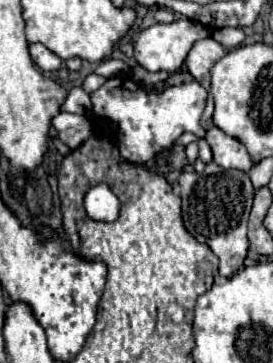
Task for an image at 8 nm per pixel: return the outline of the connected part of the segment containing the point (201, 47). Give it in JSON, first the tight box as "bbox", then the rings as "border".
{"bbox":[187,37,225,87],"border":[[[207,37],[207,39],[201,39],[197,41],[189,55],[187,55],[187,69],[189,73],[199,81],[203,83],[205,87],[209,87],[209,71],[211,67],[225,55],[225,47],[221,43],[217,43],[213,37]]]}

